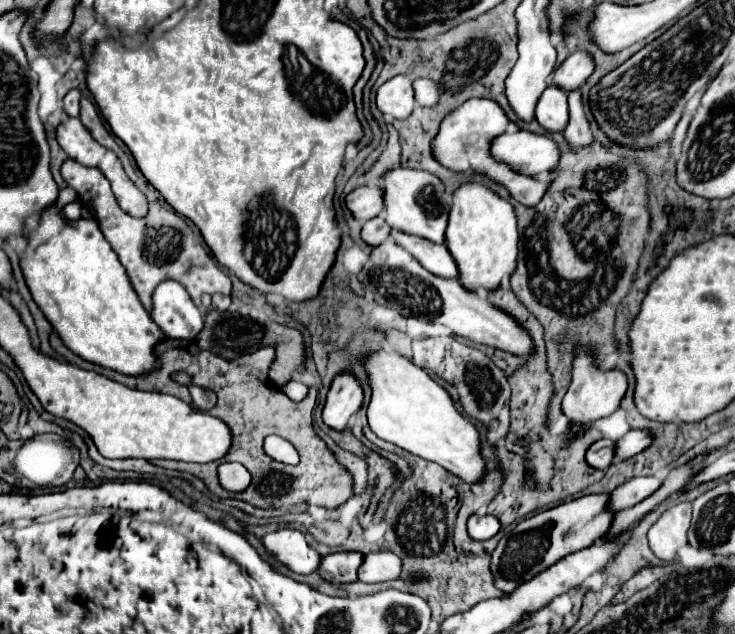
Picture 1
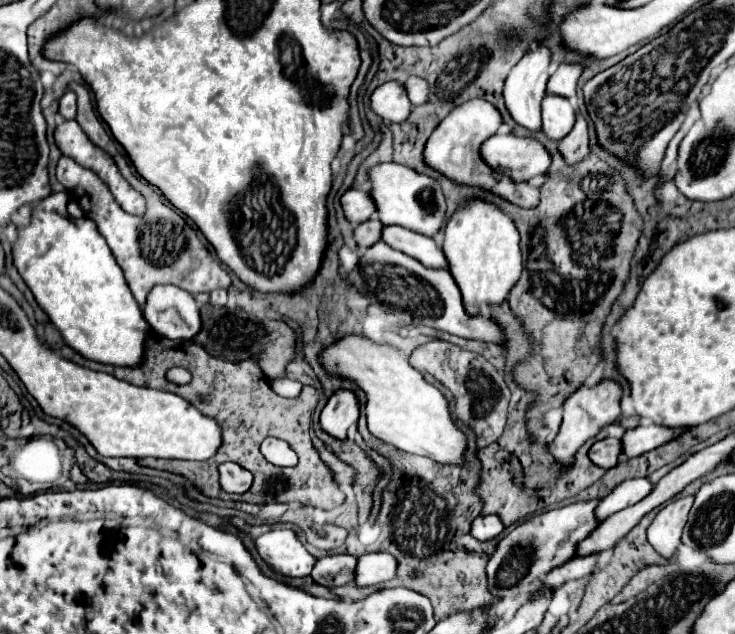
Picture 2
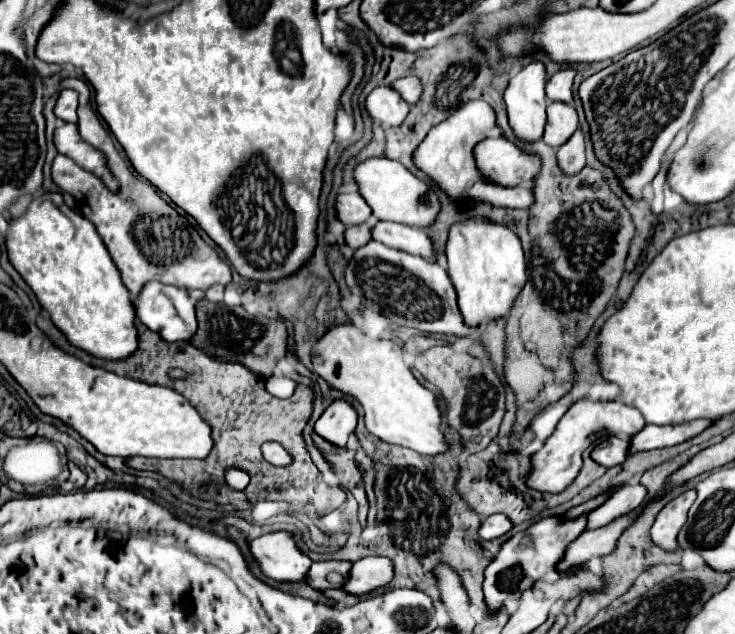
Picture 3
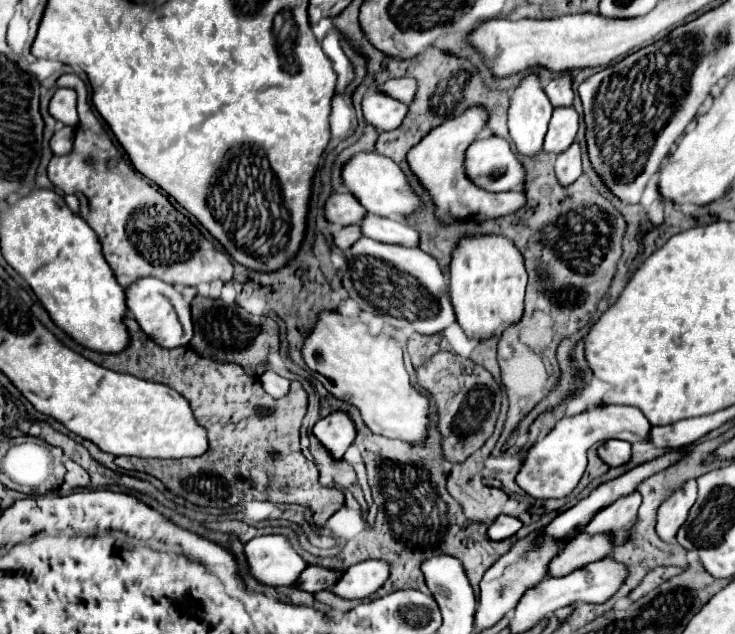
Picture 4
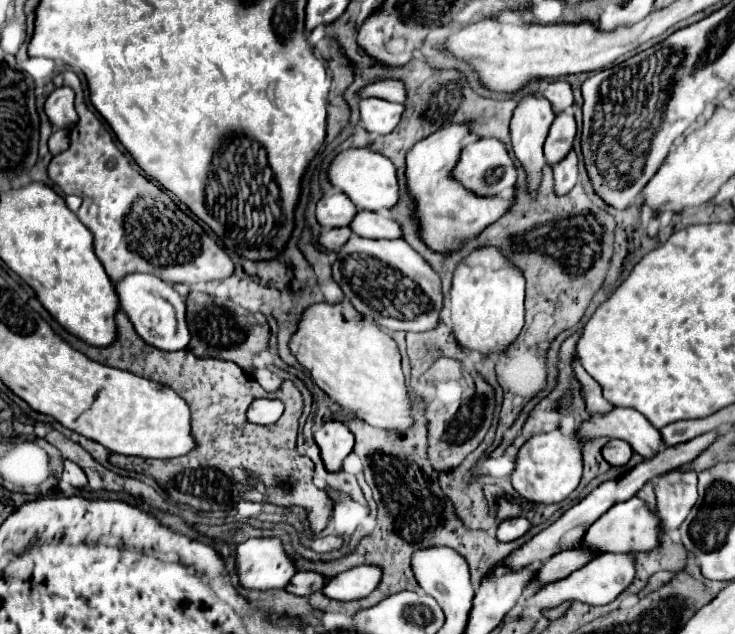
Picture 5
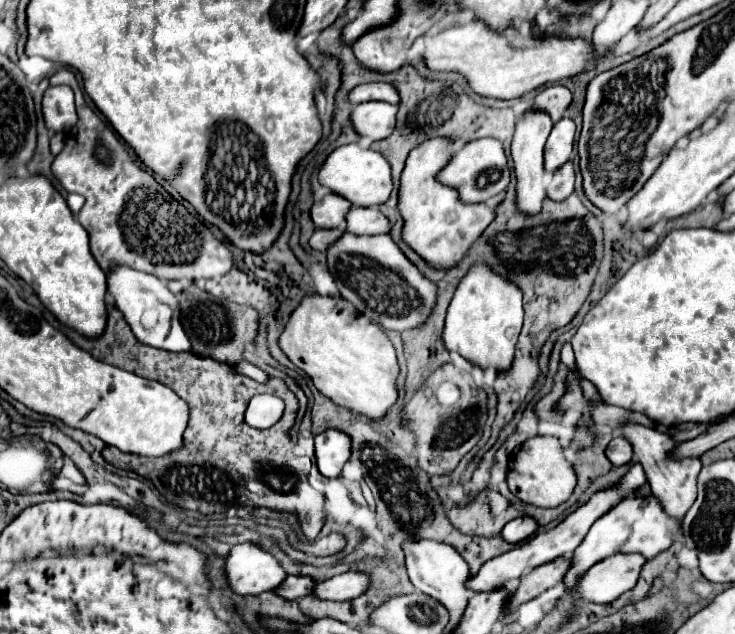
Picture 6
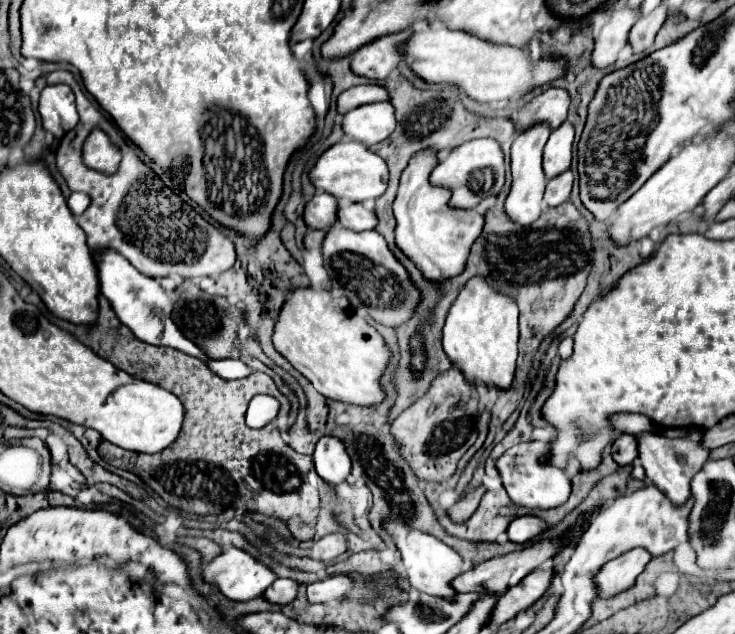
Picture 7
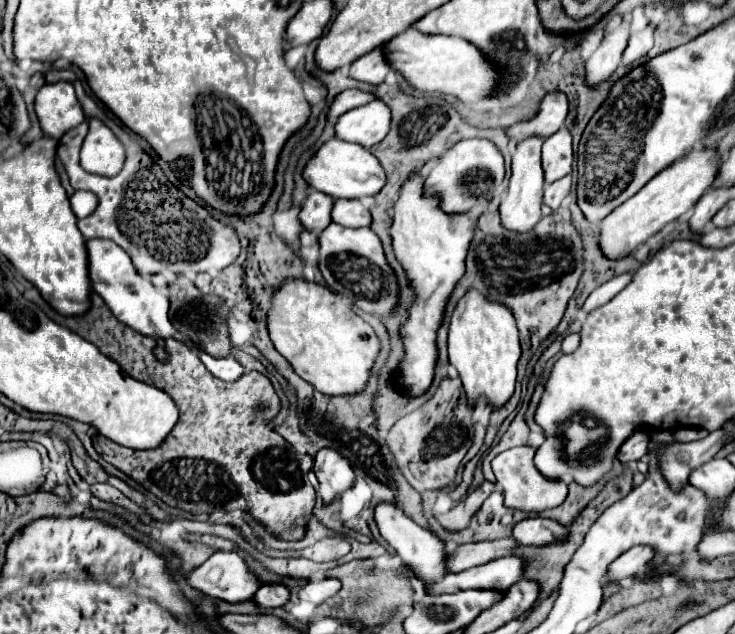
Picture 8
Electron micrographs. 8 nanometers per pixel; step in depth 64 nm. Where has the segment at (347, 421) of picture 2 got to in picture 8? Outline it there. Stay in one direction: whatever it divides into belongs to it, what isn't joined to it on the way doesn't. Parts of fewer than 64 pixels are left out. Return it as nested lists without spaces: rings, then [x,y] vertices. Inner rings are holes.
[[[322,448],[322,452],[314,456],[314,472],[320,480],[318,494],[324,502],[334,500],[354,484],[354,470],[348,458],[340,456],[334,448]]]

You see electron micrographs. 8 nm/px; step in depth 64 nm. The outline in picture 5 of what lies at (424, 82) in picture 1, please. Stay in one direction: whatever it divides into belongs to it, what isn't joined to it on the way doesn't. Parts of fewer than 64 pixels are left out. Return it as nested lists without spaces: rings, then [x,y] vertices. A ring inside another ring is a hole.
[[[380,80],[374,84],[368,84],[360,96],[376,96],[384,100],[392,100],[398,104],[404,104],[406,92],[404,92],[404,82],[402,80]]]

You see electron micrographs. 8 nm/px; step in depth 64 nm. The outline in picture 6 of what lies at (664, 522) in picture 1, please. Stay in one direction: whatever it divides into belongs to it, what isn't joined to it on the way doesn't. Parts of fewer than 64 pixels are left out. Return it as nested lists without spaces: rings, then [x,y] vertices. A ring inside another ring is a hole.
[[[624,422],[618,426],[618,434],[624,436],[632,448],[634,448],[634,454],[638,458],[638,462],[644,466],[646,470],[646,476],[648,476],[648,484],[652,488],[652,494],[658,498],[662,510],[682,522],[682,518],[686,516],[688,508],[694,504],[696,500],[696,478],[698,478],[698,472],[702,468],[700,464],[700,458],[686,458],[686,460],[678,460],[678,462],[672,462],[668,458],[668,452],[676,446],[676,442],[666,436],[664,432],[656,430],[656,428],[646,428],[642,424],[636,424],[636,422]]]

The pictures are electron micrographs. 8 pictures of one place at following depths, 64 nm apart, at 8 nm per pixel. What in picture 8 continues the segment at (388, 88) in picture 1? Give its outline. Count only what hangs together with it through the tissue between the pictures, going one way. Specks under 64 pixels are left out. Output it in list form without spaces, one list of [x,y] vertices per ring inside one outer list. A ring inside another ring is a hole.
[[[374,100],[372,104],[342,114],[336,124],[336,138],[370,148],[380,140],[384,140],[390,124],[392,124],[390,108],[382,100]]]

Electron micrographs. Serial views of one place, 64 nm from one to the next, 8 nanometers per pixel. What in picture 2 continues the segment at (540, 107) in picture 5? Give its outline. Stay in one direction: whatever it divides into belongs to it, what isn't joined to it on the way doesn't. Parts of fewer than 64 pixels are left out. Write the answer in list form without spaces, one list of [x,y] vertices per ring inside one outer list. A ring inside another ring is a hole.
[[[538,42],[536,46],[526,48],[522,60],[512,68],[512,72],[508,74],[508,78],[504,82],[504,100],[506,100],[508,112],[512,114],[512,118],[520,126],[524,126],[524,128],[528,128],[532,132],[542,126],[540,124],[540,100],[546,94],[546,82],[550,78],[550,72],[548,72],[550,58],[552,58],[552,54],[550,54],[548,46],[542,44],[542,42]]]

